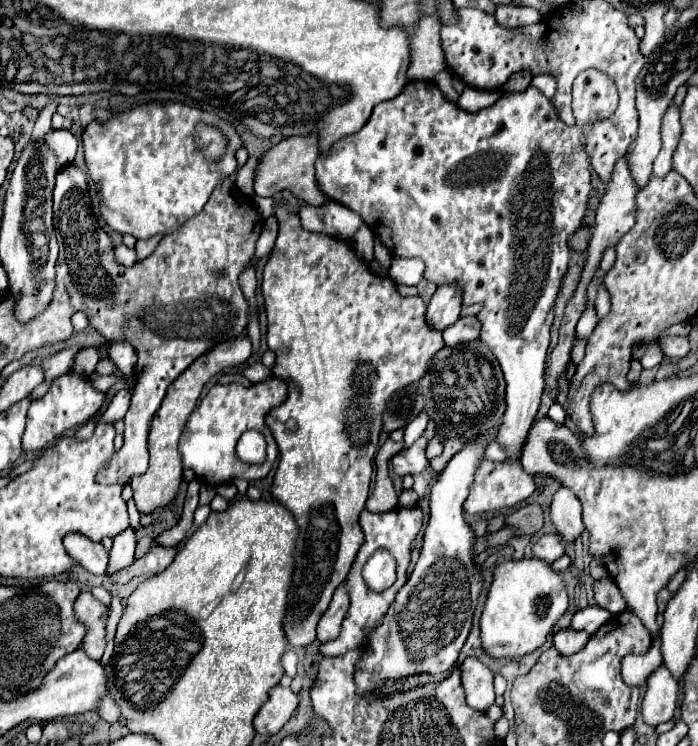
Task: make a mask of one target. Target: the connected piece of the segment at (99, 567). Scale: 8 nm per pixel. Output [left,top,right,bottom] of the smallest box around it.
[64,534,108,574]

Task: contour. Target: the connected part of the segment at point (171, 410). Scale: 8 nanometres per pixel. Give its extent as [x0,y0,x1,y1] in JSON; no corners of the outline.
[130,334,252,514]

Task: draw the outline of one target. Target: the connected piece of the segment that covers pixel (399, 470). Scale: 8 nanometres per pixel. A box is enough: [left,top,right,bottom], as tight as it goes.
[390,434,430,476]

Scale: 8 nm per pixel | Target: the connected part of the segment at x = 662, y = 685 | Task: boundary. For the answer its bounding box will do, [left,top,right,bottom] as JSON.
[642,666,682,726]

